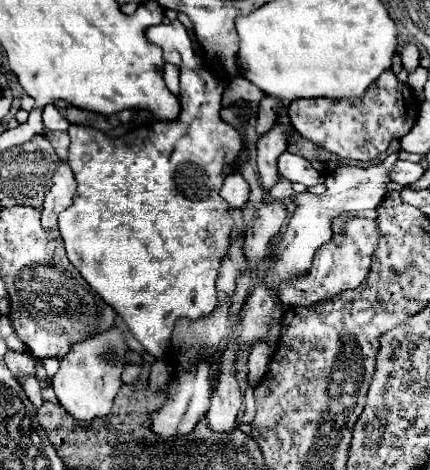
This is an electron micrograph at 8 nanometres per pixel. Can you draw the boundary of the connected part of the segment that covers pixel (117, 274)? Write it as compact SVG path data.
M179 20L157 24L157 26L149 26L145 30L145 38L151 44L155 44L155 46L159 46L163 50L163 60L165 62L171 62L171 64L177 64L179 66L181 114L179 114L177 120L171 120L171 122L153 122L153 124L149 124L149 128L143 126L143 128L131 130L129 134L119 136L119 138L109 138L101 130L95 130L95 128L89 128L89 126L71 124L69 126L69 136L71 136L69 166L73 170L73 174L75 174L75 180L77 180L77 192L75 192L75 198L73 198L73 206L67 208L63 214L59 214L59 232L63 236L69 262L81 272L81 276L91 284L91 288L121 316L121 320L135 334L135 338L143 344L143 348L151 356L161 359L166 357L171 349L171 330L173 330L173 324L175 324L177 318L191 318L191 320L203 318L203 316L211 314L213 308L215 308L215 304L217 304L217 288L215 288L215 282L217 282L217 274L219 274L219 262L221 262L221 258L229 250L229 244L231 244L229 240L231 240L231 232L233 232L233 216L231 216L229 204L219 196L219 190L223 186L225 176L235 170L235 166L237 166L235 162L239 158L239 152L243 148L243 142L241 142L239 132L233 126L229 126L227 122L221 120L219 112L221 112L221 94L223 94L225 84L223 84L221 78L213 76L213 72L207 68L207 64L203 62L203 58L199 58L193 52L191 40L189 40L189 34L187 34L185 26Z

